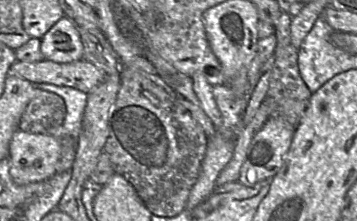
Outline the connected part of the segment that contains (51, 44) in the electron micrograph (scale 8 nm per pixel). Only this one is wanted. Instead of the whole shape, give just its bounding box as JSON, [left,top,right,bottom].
[41,16,83,63]

